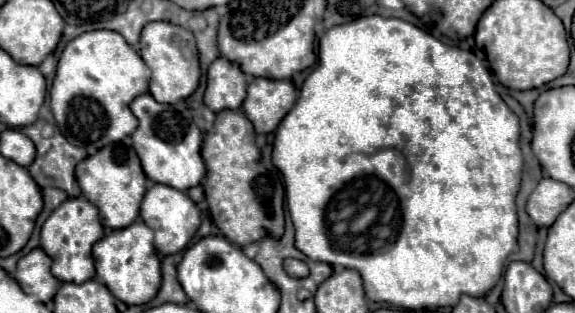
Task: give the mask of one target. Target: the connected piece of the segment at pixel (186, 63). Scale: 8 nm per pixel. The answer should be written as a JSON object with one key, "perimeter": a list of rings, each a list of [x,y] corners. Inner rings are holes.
{"perimeter":[[[149,22],[141,32],[141,58],[151,68],[149,92],[155,100],[165,104],[175,104],[189,98],[201,80],[199,52],[195,48],[195,38],[189,30],[171,22]]]}

